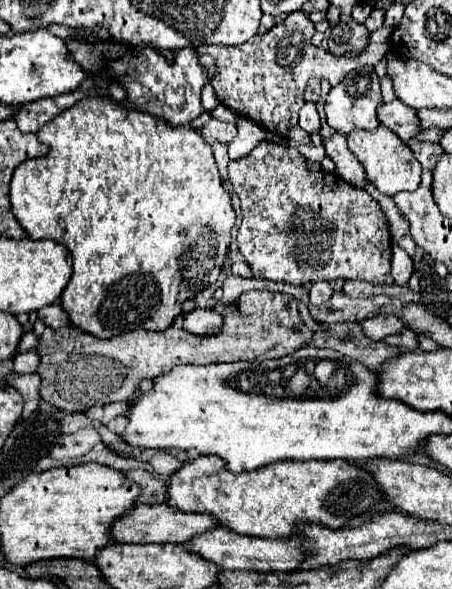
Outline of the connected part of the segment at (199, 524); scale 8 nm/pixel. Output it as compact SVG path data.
M137 504L125 518L121 518L121 522L117 522L117 526L113 526L113 534L117 534L117 538L121 538L121 542L133 542L133 544L147 544L147 542L157 542L157 544L185 544L189 542L193 536L199 536L207 530L213 530L221 524L217 524L217 520L209 514L185 514L183 510L175 510L175 506L169 504Z

